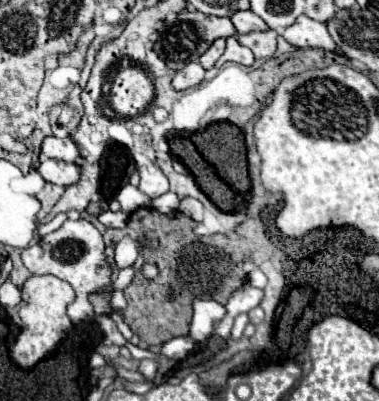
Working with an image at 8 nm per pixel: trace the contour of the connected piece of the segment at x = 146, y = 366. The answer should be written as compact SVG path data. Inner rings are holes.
M141 360L138 371L148 380L153 380L156 376L158 363L154 360Z

